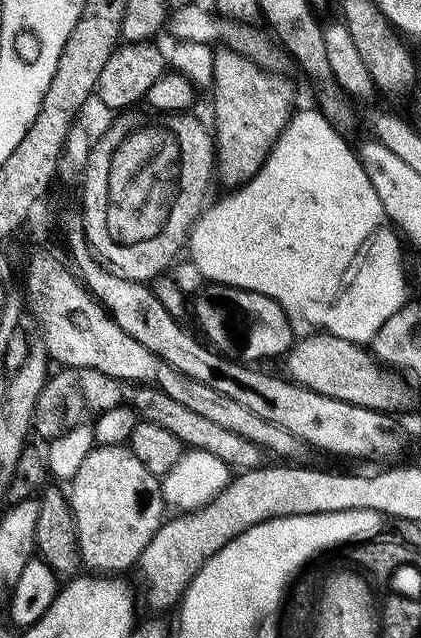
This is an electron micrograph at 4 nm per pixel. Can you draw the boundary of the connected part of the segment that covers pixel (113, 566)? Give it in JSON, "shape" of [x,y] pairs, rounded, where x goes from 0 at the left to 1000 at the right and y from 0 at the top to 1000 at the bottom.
{"shape":[[[304,697],[233,699],[211,707],[207,721],[188,727],[171,755],[159,762],[164,795],[183,829],[183,851],[192,861],[192,886],[204,895],[240,903],[278,903],[318,886],[325,873],[349,859],[359,840],[378,829],[387,817],[382,804],[397,799],[397,788],[382,779],[382,759],[375,745],[349,740],[340,727],[318,715]]]}

